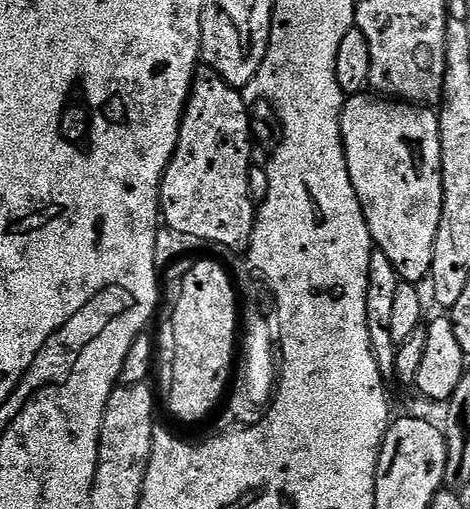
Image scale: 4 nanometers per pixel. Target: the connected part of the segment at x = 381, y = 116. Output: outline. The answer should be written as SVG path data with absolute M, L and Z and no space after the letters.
M364 91L344 100L339 126L349 179L357 191L374 248L389 255L402 280L426 282L443 206L438 112Z

